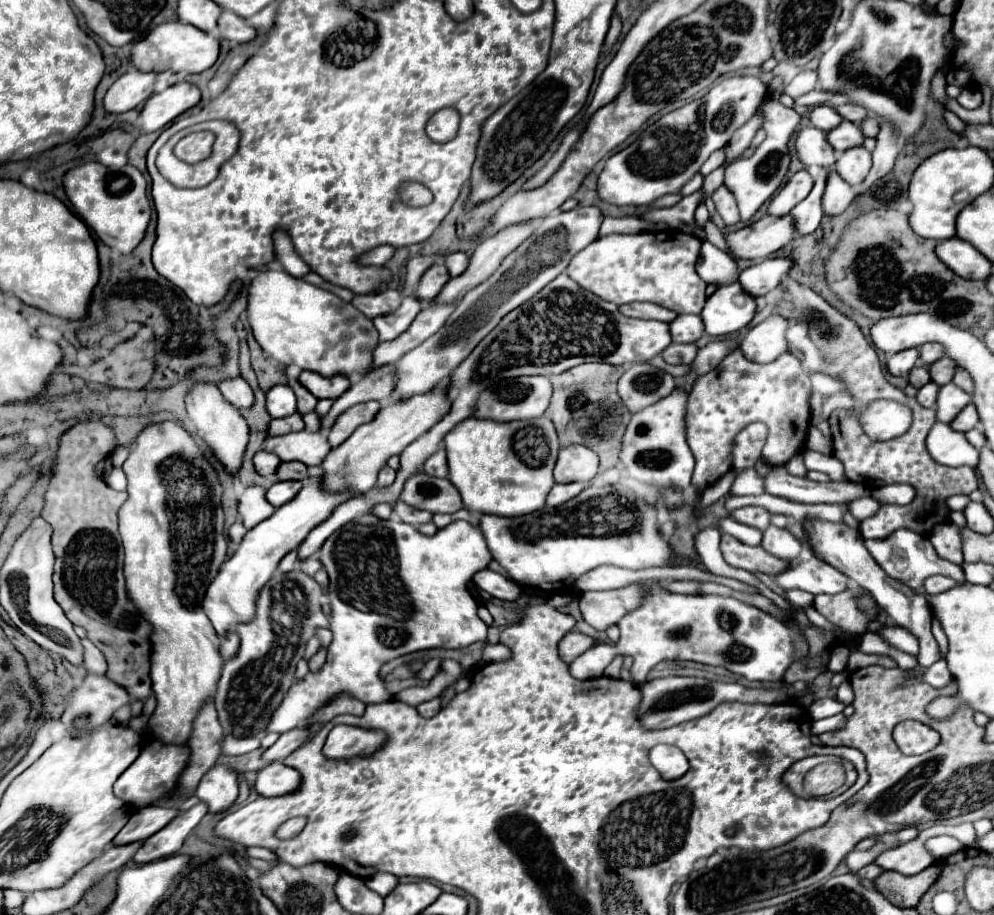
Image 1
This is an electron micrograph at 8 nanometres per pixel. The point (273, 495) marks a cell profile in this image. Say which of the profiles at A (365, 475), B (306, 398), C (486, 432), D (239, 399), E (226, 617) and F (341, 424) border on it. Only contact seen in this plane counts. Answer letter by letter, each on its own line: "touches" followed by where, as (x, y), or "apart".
A: apart
B: apart
C: apart
D: apart
E: touches (294, 497)
F: apart

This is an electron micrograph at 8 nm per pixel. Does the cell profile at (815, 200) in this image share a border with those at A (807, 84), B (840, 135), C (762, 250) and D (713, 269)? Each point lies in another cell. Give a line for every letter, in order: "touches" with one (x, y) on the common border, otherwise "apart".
A: apart
B: apart
C: touches (794, 223)
D: apart

